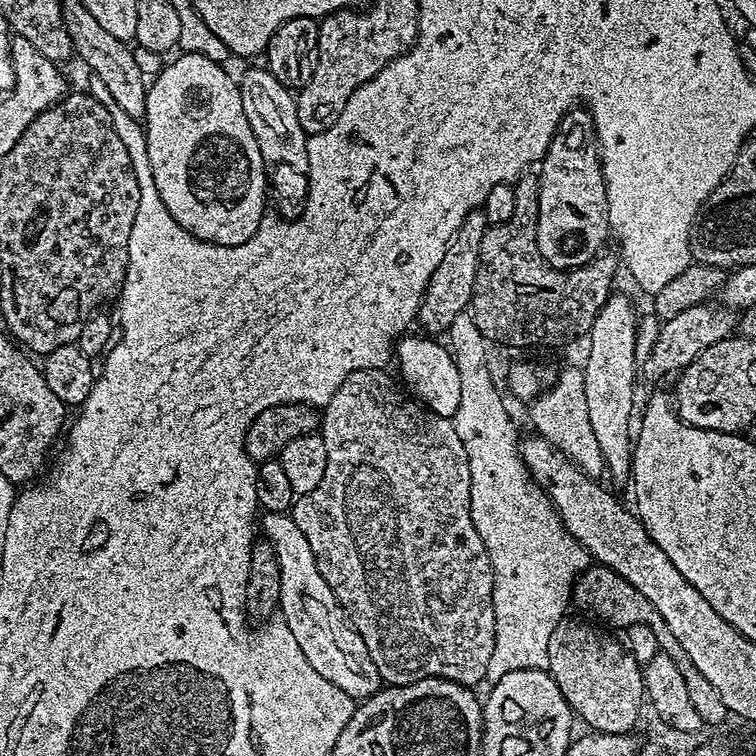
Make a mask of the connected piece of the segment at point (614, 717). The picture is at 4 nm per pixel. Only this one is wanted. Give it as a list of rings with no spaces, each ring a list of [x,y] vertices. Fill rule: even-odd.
[[[565,618],[551,631],[547,643],[547,671],[562,691],[573,713],[588,724],[591,731],[602,733],[631,733],[644,707],[643,667],[625,650],[623,643],[578,620]]]

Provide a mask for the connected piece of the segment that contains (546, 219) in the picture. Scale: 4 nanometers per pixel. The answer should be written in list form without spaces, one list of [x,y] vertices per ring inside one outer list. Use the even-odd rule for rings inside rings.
[[[573,110],[560,120],[559,131],[553,136],[550,146],[546,150],[544,159],[539,161],[538,179],[540,189],[538,190],[538,214],[536,215],[536,241],[538,250],[544,261],[552,268],[563,268],[571,270],[574,268],[585,268],[587,264],[593,263],[605,251],[604,243],[610,240],[610,229],[608,227],[608,199],[606,198],[606,186],[604,185],[604,171],[600,165],[600,150],[596,143],[596,130],[592,127],[592,117],[584,110]]]

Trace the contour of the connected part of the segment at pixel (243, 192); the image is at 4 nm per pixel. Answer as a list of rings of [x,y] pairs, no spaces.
[[[186,52],[177,55],[177,60],[173,64],[168,64],[156,76],[156,81],[148,84],[148,97],[146,98],[146,114],[143,118],[144,133],[146,134],[146,146],[148,147],[148,157],[150,158],[150,170],[154,174],[154,186],[158,186],[158,194],[162,202],[166,204],[166,210],[189,232],[191,236],[196,236],[200,240],[205,240],[208,244],[221,244],[222,246],[238,246],[244,244],[258,230],[258,222],[266,214],[264,208],[264,188],[266,192],[266,167],[262,154],[258,150],[258,142],[254,138],[254,130],[250,130],[250,122],[246,122],[246,110],[242,110],[242,94],[239,83],[230,73],[224,69],[223,63],[202,58],[202,54]]]

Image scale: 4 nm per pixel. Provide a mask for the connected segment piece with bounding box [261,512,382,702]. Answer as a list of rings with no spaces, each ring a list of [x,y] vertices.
[[[265,513],[261,520],[261,533],[278,554],[282,583],[278,612],[283,624],[288,627],[290,634],[294,634],[302,654],[306,654],[306,662],[310,662],[310,666],[314,666],[314,670],[318,670],[318,674],[322,674],[326,682],[334,682],[334,686],[352,697],[353,701],[367,700],[380,691],[380,675],[366,650],[366,642],[362,642],[344,609],[336,601],[336,595],[330,590],[330,586],[326,586],[326,580],[322,578],[321,571],[314,562],[310,542],[287,513]]]

